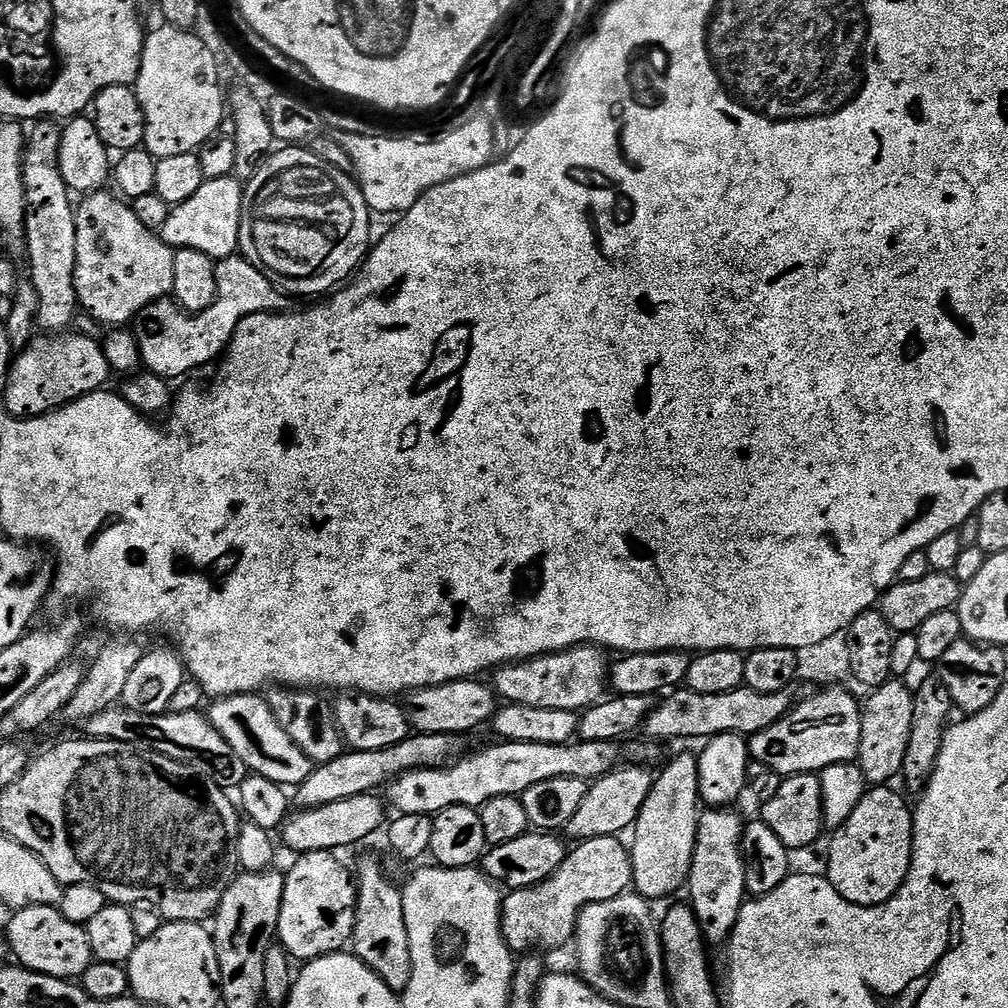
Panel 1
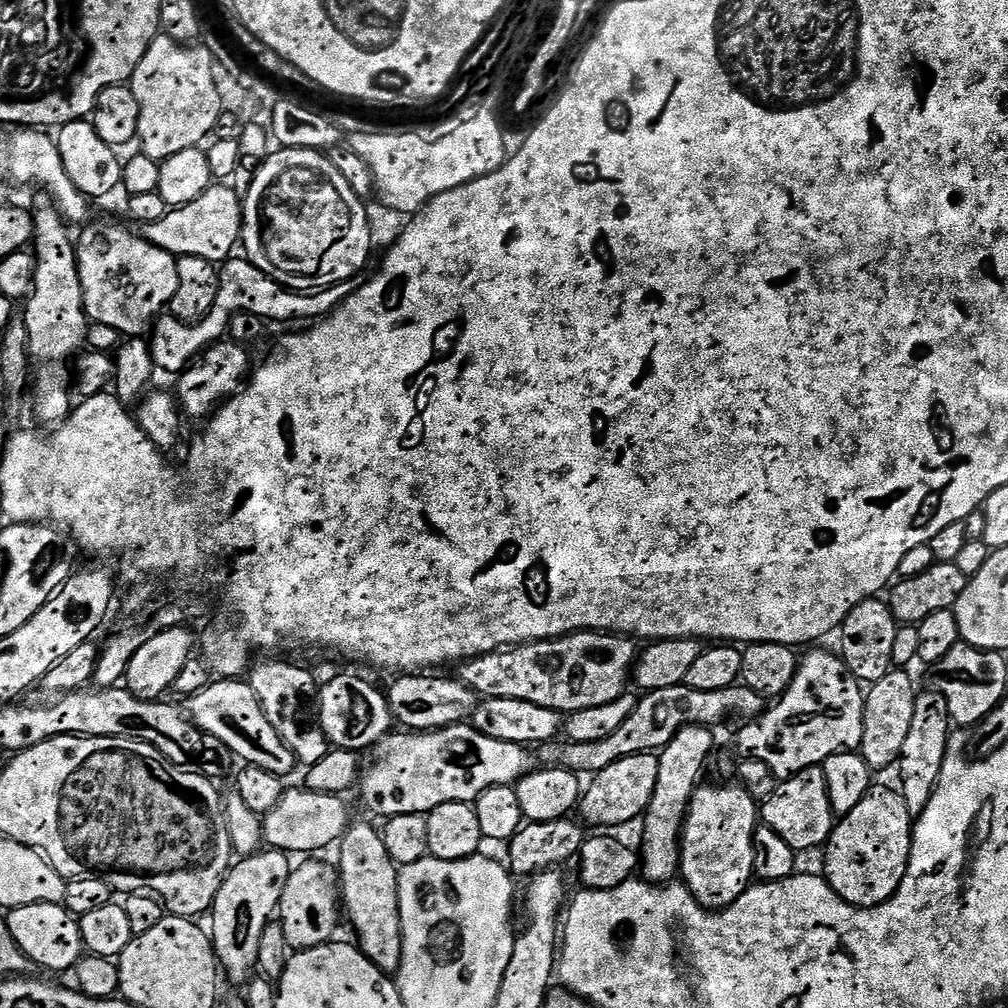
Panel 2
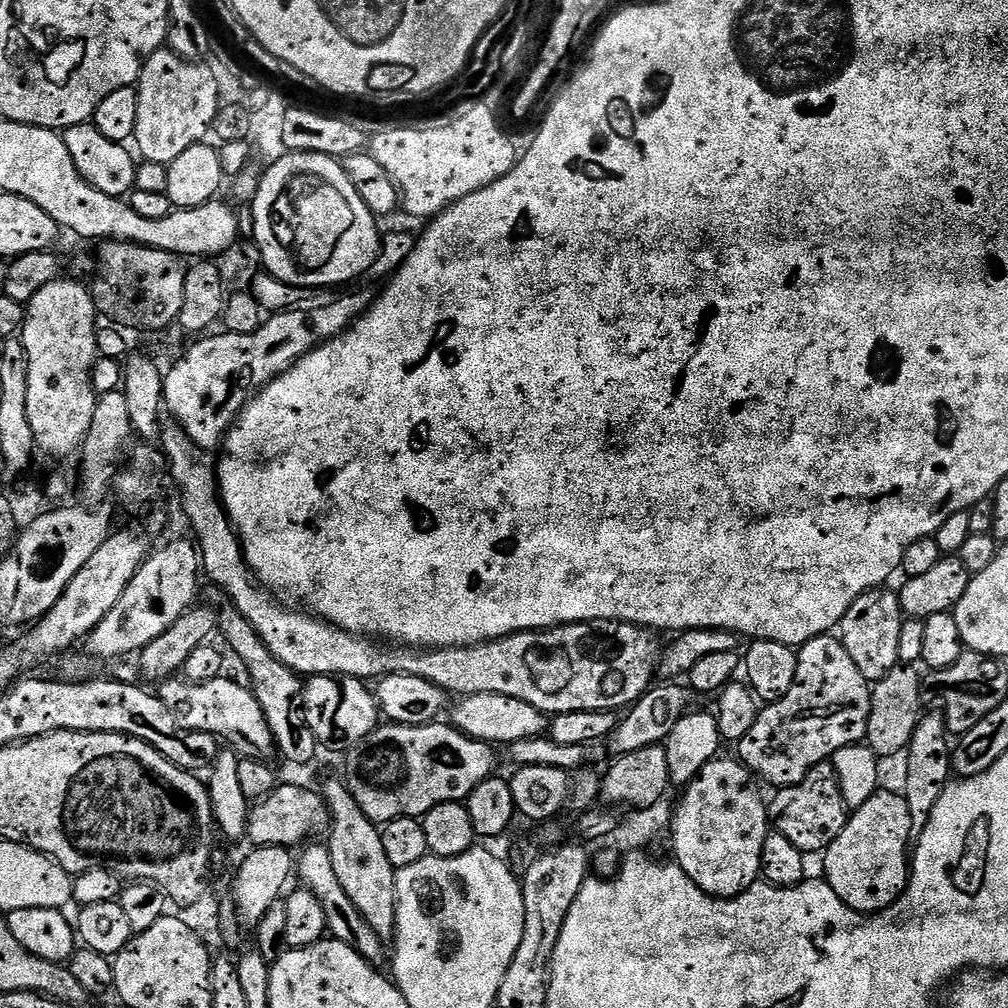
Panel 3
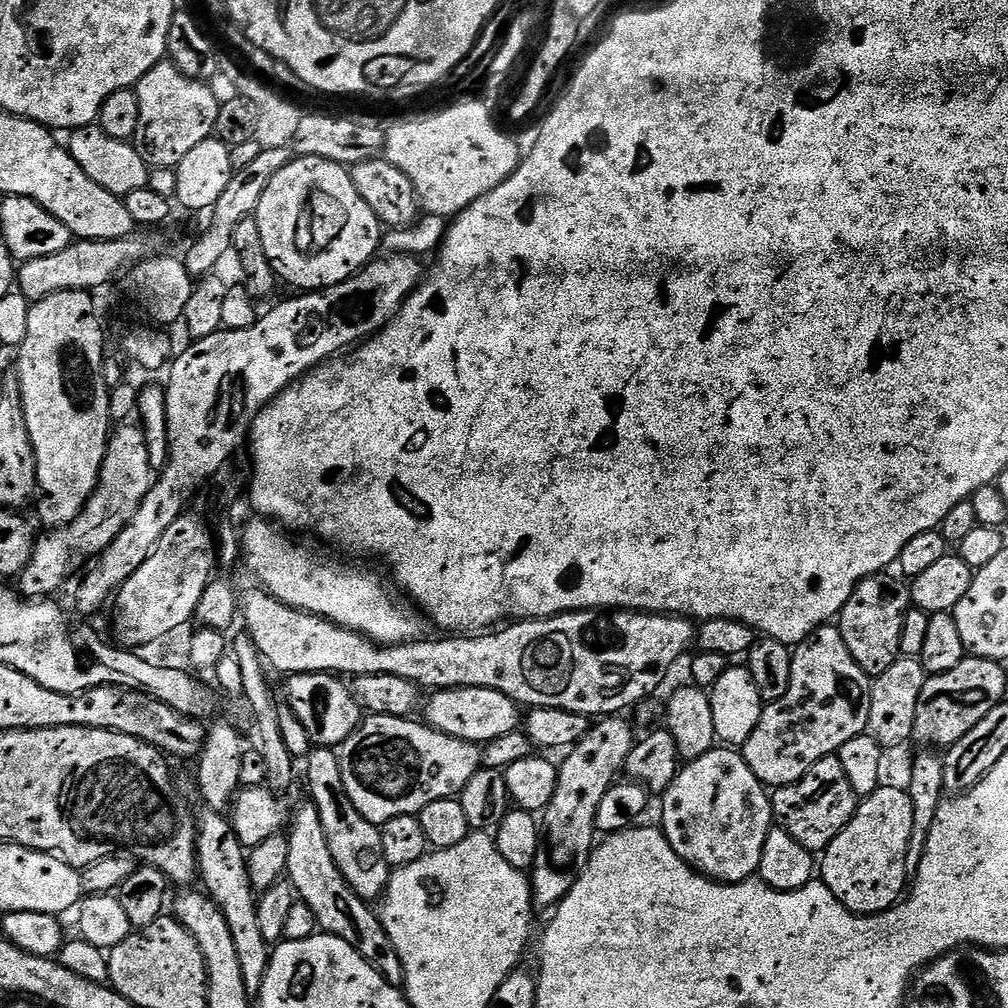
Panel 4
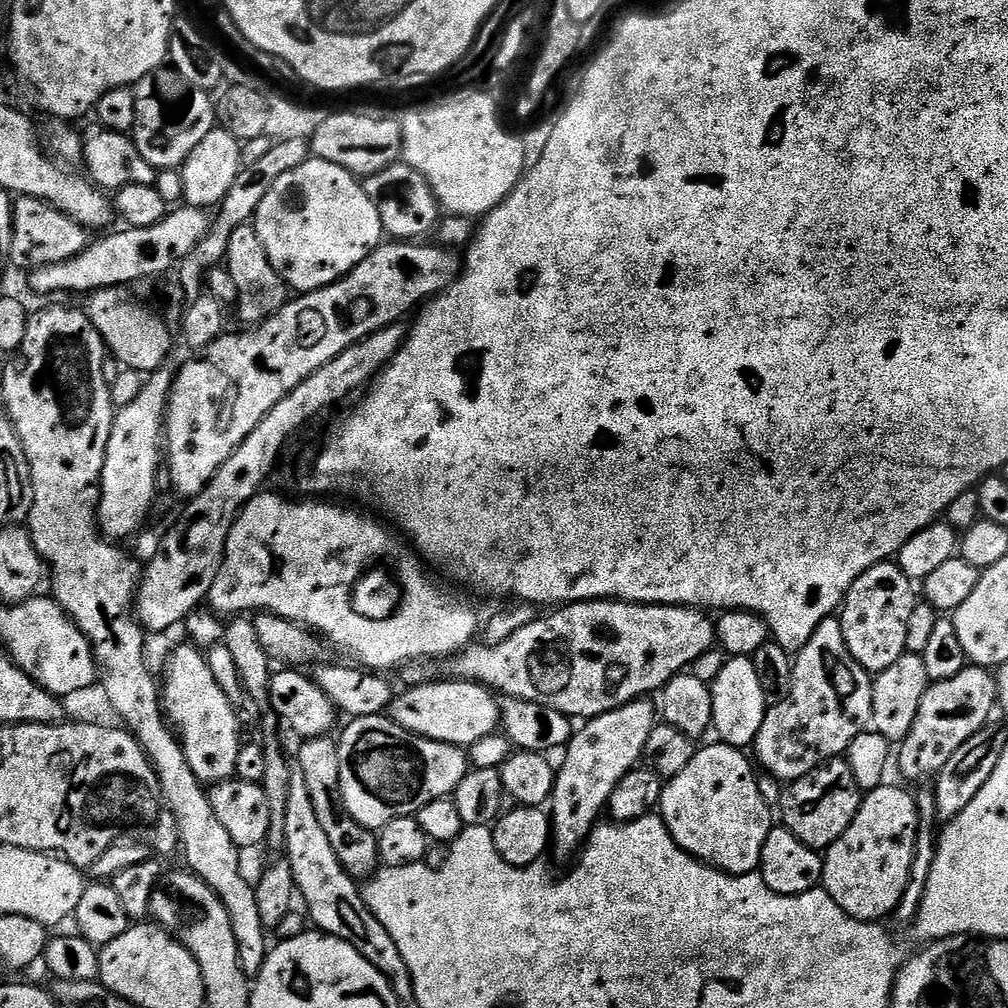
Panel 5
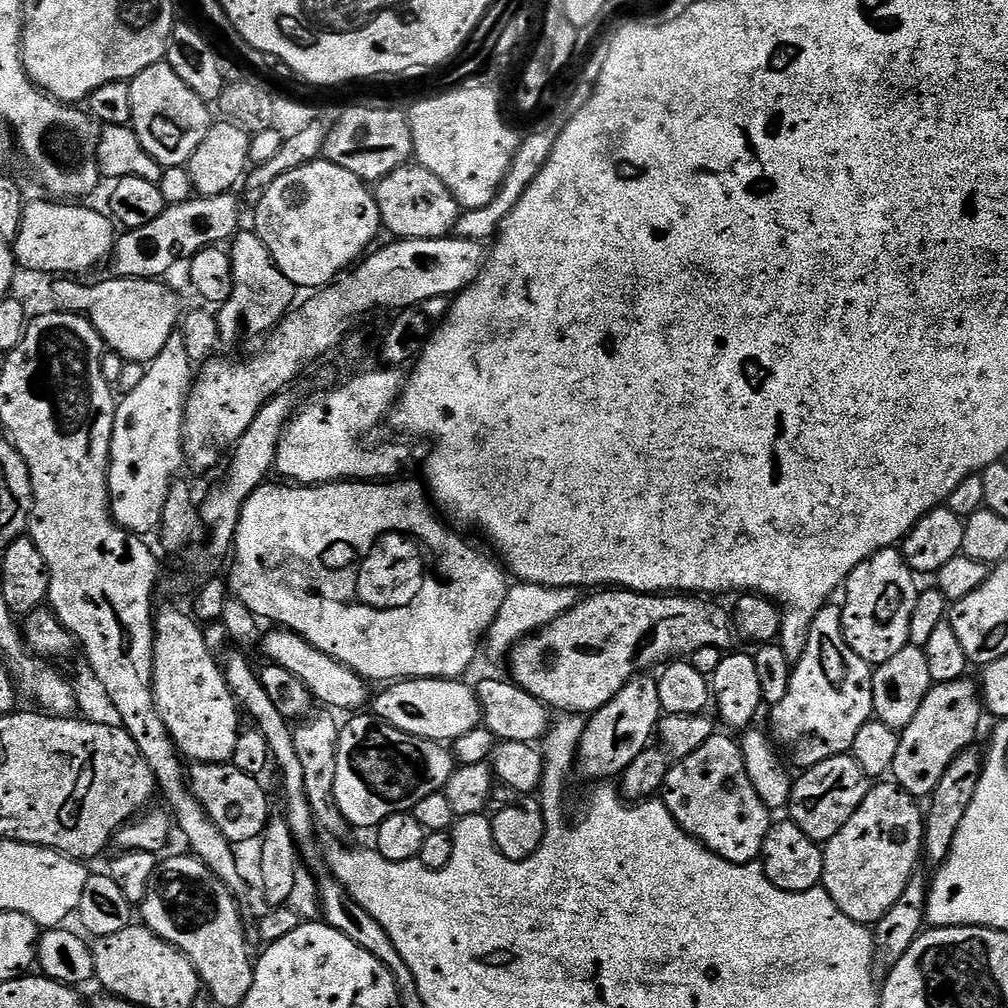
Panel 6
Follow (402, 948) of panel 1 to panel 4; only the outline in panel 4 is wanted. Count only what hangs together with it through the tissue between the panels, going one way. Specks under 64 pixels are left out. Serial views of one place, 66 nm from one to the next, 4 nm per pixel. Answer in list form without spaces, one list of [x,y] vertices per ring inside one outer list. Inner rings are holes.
[[[313,747],[306,757],[308,763],[308,792],[311,803],[316,805],[318,818],[322,818],[322,830],[326,830],[326,842],[334,862],[346,882],[363,900],[379,901],[388,890],[390,869],[386,854],[382,854],[382,834],[377,825],[370,823],[350,802],[346,794],[346,782],[342,782],[340,757],[331,748]]]

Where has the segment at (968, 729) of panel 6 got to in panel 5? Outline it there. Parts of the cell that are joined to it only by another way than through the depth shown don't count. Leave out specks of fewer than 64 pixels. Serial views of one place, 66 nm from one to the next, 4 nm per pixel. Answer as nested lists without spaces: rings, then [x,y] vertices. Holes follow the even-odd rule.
[[[969,666],[962,674],[954,674],[954,678],[929,683],[918,706],[918,718],[914,718],[914,726],[910,726],[910,734],[898,744],[901,774],[908,780],[935,777],[965,742],[989,727],[991,720],[988,719],[997,708],[996,676],[989,669]]]

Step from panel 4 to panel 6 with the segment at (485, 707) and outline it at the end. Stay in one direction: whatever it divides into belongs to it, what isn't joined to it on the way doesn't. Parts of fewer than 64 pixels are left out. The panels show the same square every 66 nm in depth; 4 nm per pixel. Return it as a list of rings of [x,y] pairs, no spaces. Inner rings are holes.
[[[409,678],[389,683],[385,692],[375,693],[370,708],[377,720],[423,740],[453,742],[481,727],[480,703],[475,687],[463,679],[429,680]]]

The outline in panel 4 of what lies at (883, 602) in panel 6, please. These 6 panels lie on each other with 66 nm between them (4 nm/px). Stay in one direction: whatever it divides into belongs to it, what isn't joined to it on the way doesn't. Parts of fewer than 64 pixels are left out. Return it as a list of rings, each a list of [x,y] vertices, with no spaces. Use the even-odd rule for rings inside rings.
[[[892,574],[867,576],[861,580],[838,617],[840,633],[854,662],[858,662],[870,678],[890,670],[890,666],[901,659],[902,622],[910,607],[910,588],[903,579],[895,580],[888,575]]]

